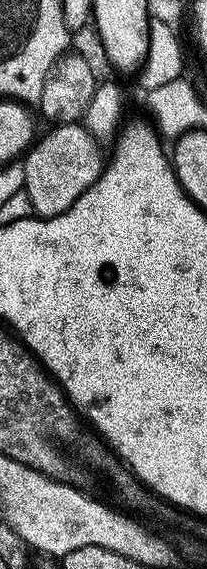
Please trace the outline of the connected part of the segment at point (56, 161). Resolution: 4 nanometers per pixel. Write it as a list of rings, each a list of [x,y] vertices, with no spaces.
[[[61,124],[53,129],[57,130],[51,131],[45,139],[42,137],[23,158],[23,194],[26,199],[29,197],[29,202],[33,205],[32,213],[43,219],[66,214],[100,180],[103,173],[102,147],[84,125]]]

